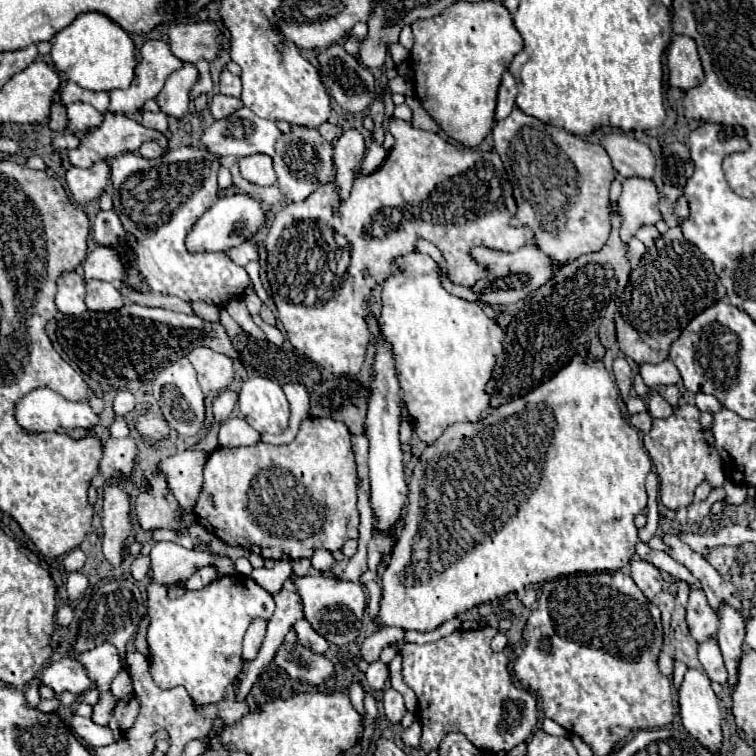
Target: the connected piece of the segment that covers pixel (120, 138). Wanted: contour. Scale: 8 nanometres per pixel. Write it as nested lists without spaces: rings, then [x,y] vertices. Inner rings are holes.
[[[105,112],[105,120],[99,128],[93,128],[89,132],[83,134],[81,138],[81,144],[79,148],[75,150],[69,150],[69,162],[73,166],[81,166],[81,168],[87,168],[99,160],[107,160],[107,158],[115,158],[119,154],[127,154],[127,152],[135,152],[143,142],[147,140],[155,140],[163,146],[163,150],[167,148],[167,138],[157,132],[157,130],[151,130],[151,128],[145,128],[141,124],[137,124],[135,120],[123,116],[123,114],[111,114],[111,112]]]

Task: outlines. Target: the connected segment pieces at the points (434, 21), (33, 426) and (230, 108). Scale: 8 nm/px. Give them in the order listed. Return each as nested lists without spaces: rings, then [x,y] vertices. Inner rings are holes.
[[[455,2],[445,8],[439,16],[413,22],[411,28],[415,36],[415,46],[411,50],[411,66],[415,72],[415,96],[447,136],[467,148],[479,146],[495,124],[495,106],[501,76],[509,68],[513,56],[523,48],[523,38],[515,30],[511,14],[503,4],[497,2]]]
[[[47,386],[31,390],[15,404],[15,420],[19,422],[21,428],[25,428],[29,432],[55,432],[59,428],[63,428],[63,430],[73,430],[73,428],[89,430],[95,424],[99,424],[99,416],[91,410],[87,400],[71,402],[71,400],[63,398],[61,394],[55,394],[55,390],[51,390]]]
[[[215,94],[211,98],[211,116],[215,120],[221,120],[221,118],[227,118],[231,116],[237,108],[241,108],[243,102],[239,98],[233,98],[233,96],[225,96],[225,94]]]

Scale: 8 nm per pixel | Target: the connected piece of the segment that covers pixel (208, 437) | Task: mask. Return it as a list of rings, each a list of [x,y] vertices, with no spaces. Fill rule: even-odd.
[[[211,424],[209,426],[209,432],[201,438],[199,444],[195,444],[193,448],[199,448],[199,450],[215,450],[219,444],[217,444],[217,424]]]

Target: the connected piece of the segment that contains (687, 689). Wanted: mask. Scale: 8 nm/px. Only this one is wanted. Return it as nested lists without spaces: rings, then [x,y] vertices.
[[[687,670],[685,680],[679,688],[679,704],[681,704],[681,720],[685,730],[703,746],[707,746],[707,750],[721,750],[723,744],[723,732],[721,732],[721,712],[719,712],[719,702],[715,692],[711,690],[711,680],[707,678],[707,674],[699,672],[699,670]]]

